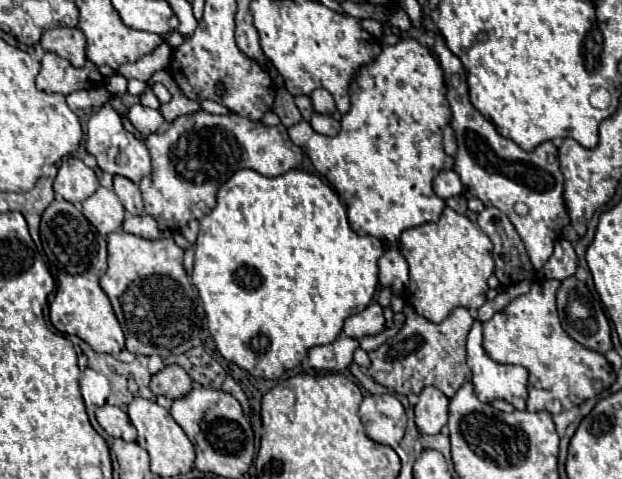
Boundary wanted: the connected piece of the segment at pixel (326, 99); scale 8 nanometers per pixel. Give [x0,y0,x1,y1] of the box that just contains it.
[310,88,336,114]

